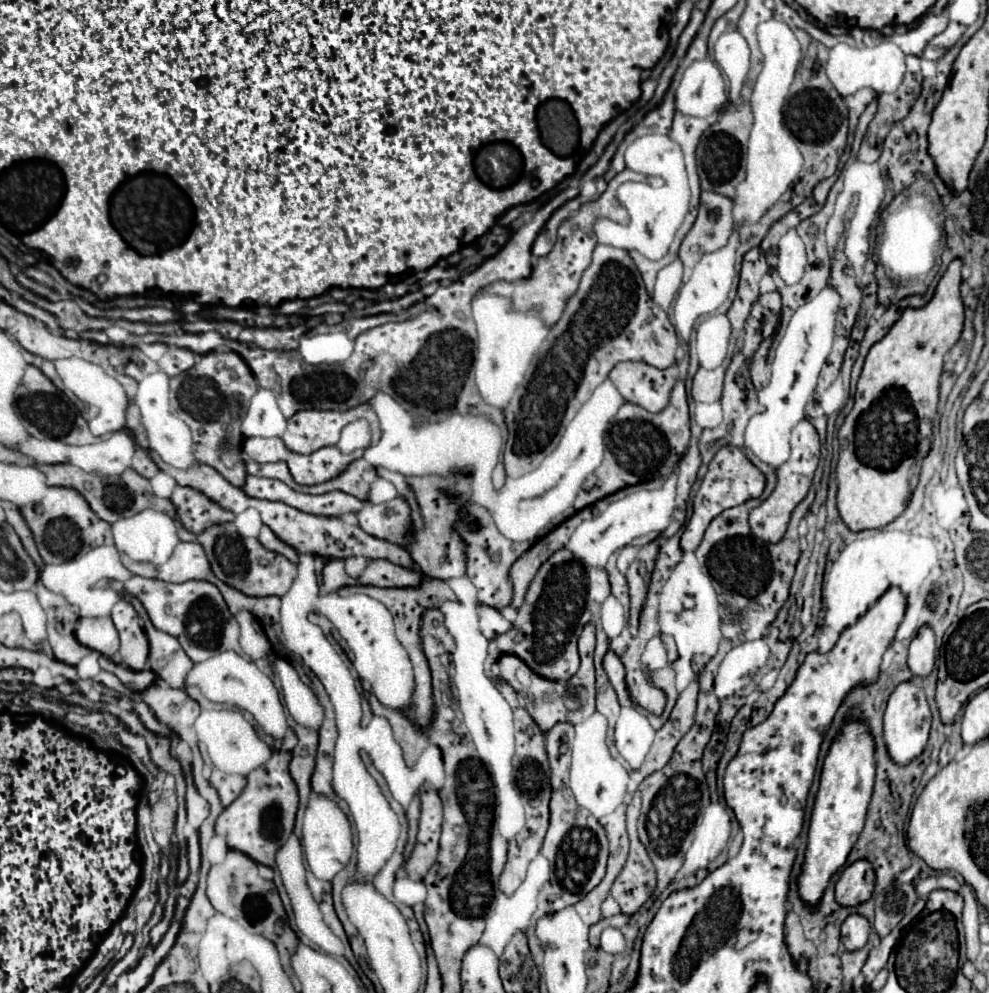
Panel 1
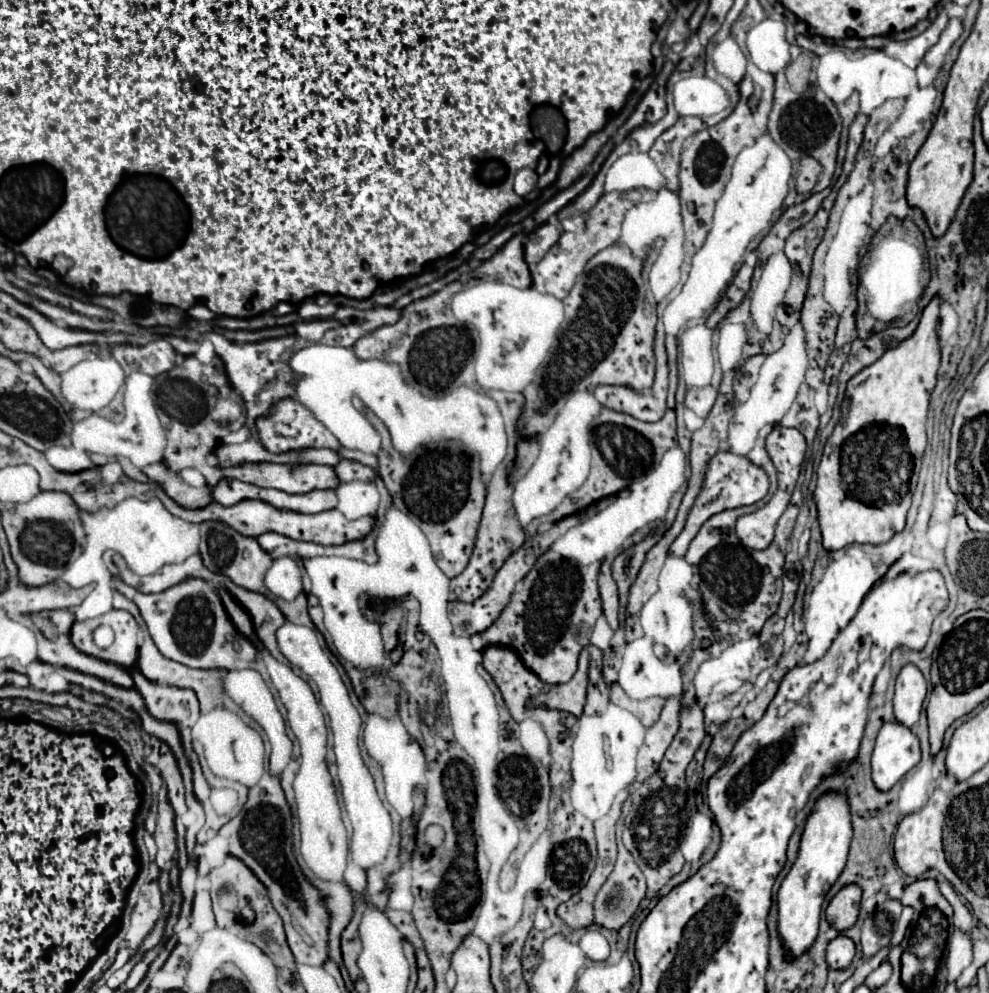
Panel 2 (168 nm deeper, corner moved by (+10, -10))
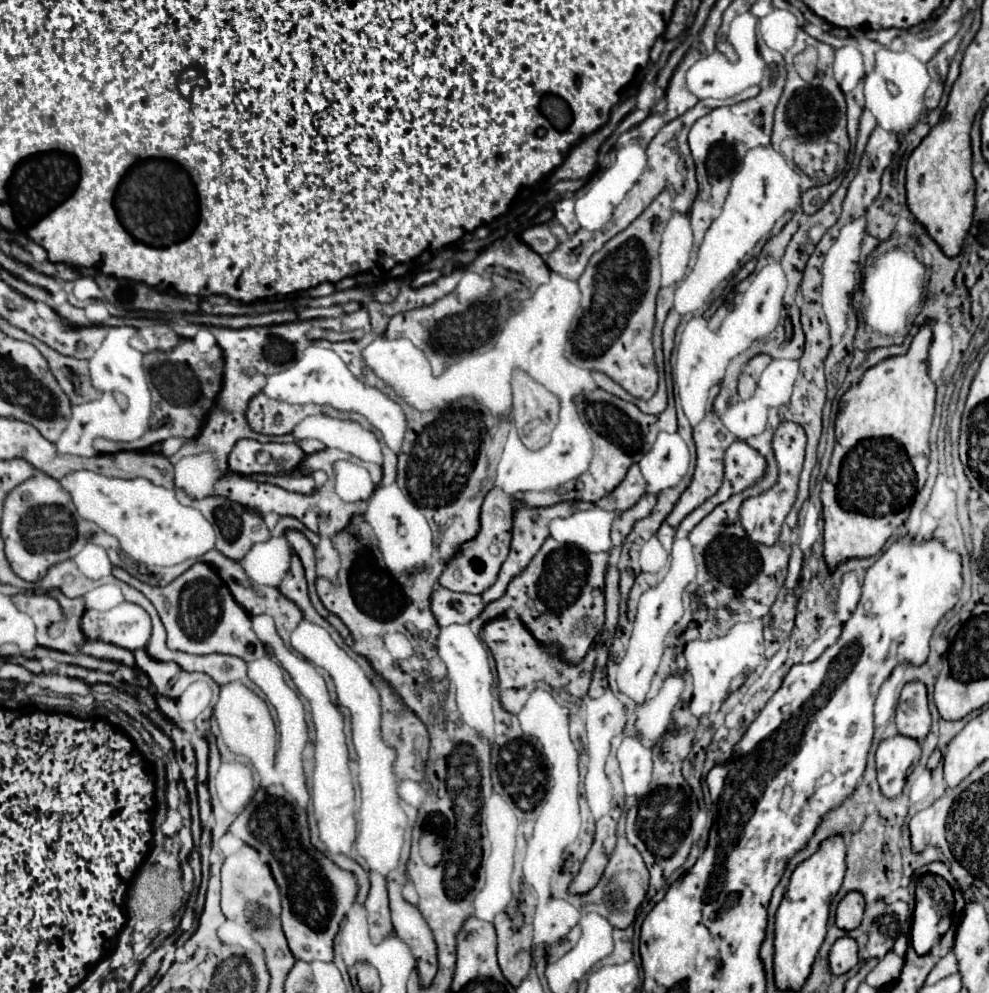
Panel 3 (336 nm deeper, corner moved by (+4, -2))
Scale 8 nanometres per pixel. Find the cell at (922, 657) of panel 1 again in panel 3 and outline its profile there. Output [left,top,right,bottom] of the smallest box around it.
[896,682,930,742]

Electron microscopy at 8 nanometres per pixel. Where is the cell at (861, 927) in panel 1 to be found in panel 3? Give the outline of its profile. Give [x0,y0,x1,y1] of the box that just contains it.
[830,936,858,976]

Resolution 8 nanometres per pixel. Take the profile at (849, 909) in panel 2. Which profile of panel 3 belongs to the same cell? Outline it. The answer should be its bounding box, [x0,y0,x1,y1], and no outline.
[836,892,864,930]

